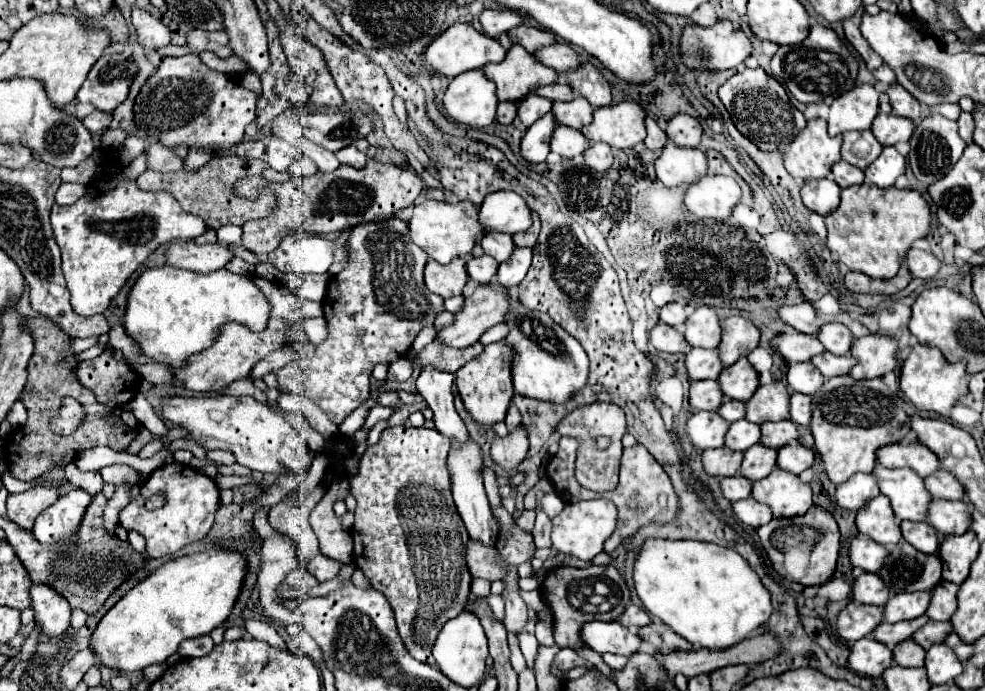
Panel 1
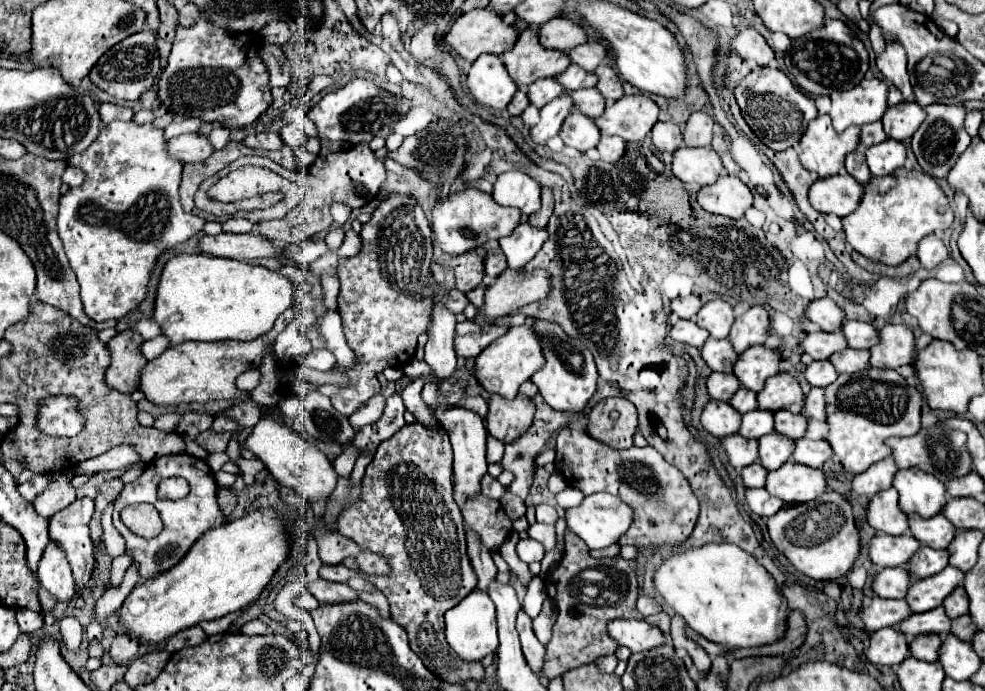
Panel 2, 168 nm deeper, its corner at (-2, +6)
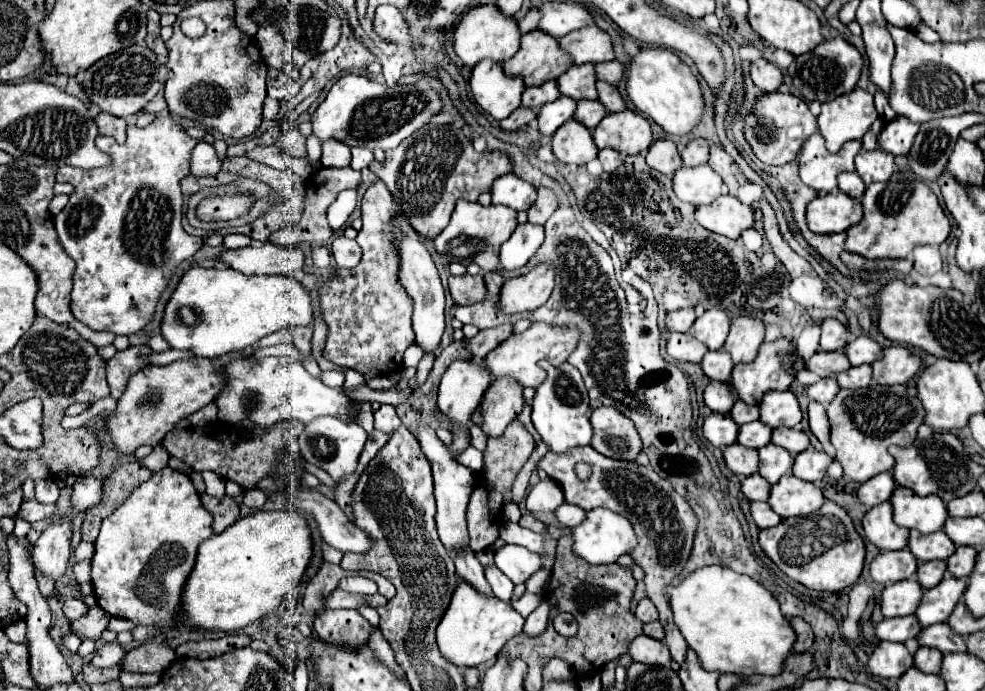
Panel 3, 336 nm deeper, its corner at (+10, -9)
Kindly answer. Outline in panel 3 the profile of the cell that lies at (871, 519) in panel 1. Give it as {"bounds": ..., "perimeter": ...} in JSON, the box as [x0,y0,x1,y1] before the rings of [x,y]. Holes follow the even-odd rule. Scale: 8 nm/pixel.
{"bounds":[863,502,909,550],"perimeter":[[[891,502],[873,506],[863,518],[863,530],[879,550],[903,550],[909,540],[909,530],[893,522]]]}

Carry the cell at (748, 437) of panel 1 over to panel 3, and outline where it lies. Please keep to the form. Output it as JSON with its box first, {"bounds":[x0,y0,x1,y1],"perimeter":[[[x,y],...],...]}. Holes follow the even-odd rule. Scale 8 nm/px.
{"bounds":[739,422,773,448],"perimeter":[[[747,422],[739,428],[739,444],[747,448],[763,448],[765,444],[771,442],[771,432],[773,428],[763,424],[763,422]]]}

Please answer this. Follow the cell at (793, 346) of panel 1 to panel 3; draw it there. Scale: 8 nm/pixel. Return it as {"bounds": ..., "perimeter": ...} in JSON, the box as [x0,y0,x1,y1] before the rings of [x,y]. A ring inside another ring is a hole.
{"bounds":[807,350,851,378],"perimeter":[[[837,350],[837,352],[817,352],[815,356],[811,356],[807,360],[807,370],[819,374],[821,378],[827,376],[835,376],[839,372],[845,372],[851,368],[851,362],[847,360],[845,352]]]}

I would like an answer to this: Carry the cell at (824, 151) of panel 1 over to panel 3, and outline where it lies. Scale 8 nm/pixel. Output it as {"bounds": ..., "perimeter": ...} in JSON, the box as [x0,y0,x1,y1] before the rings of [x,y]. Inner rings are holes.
{"bounds":[797,132,861,192],"perimeter":[[[819,132],[813,134],[797,156],[801,180],[819,192],[833,192],[837,188],[837,176],[841,172],[855,172],[853,158],[861,146],[861,140],[851,140],[843,144],[837,154],[831,154],[825,148],[823,136]]]}

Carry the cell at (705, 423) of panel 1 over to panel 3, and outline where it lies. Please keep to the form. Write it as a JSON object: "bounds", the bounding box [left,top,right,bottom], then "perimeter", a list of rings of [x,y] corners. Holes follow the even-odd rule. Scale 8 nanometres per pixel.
{"bounds":[703,414,739,446],"perimeter":[[[711,414],[705,418],[703,424],[703,436],[713,446],[729,446],[737,442],[739,436],[739,424],[729,414]]]}

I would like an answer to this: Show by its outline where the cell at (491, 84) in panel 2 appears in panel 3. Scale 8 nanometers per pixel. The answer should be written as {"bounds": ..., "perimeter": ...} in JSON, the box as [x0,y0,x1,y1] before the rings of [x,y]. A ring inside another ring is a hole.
{"bounds":[471,60,525,120],"perimeter":[[[481,60],[479,64],[475,64],[473,74],[471,74],[471,92],[475,102],[495,120],[503,120],[507,118],[515,108],[521,106],[521,94],[525,92],[525,82],[523,76],[507,76],[503,72],[503,66],[495,60]]]}

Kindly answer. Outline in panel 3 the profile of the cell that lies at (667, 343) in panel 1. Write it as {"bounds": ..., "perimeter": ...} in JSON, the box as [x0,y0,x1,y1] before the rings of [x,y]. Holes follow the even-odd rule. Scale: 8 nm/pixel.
{"bounds":[667,332,707,362],"perimeter":[[[673,332],[667,340],[667,354],[675,360],[685,362],[701,362],[701,358],[707,354],[707,346],[699,340],[695,340],[691,334],[679,334]]]}

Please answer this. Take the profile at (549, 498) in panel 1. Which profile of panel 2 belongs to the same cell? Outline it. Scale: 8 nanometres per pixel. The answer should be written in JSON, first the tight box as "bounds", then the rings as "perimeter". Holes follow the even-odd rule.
{"bounds":[557,487,583,509],"perimeter":[[[565,487],[561,493],[557,493],[557,505],[559,507],[563,507],[563,509],[571,509],[571,507],[575,507],[575,505],[579,505],[581,501],[583,501],[583,493],[579,493],[579,489],[575,489],[575,487]]]}

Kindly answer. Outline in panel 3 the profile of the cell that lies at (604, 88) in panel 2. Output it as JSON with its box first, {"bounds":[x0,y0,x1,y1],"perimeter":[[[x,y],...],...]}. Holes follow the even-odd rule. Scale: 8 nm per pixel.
{"bounds":[597,82,627,112],"perimeter":[[[597,82],[597,92],[599,92],[599,100],[607,106],[609,112],[621,112],[627,108],[621,92],[617,90],[617,86],[611,86],[609,82]]]}

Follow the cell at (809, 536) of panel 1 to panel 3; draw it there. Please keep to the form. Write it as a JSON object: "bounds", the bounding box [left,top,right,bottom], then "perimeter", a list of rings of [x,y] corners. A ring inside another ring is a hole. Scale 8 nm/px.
{"bounds":[759,500,865,592],"perimeter":[[[825,500],[823,510],[811,518],[789,518],[775,528],[759,532],[763,552],[793,580],[813,590],[843,592],[861,576],[865,562],[865,544],[857,534],[849,514],[835,502]]]}

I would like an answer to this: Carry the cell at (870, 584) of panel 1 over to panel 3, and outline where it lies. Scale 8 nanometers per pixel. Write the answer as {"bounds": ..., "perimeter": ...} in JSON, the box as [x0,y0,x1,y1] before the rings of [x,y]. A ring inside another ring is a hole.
{"bounds":[881,580,923,618],"perimeter":[[[901,580],[891,586],[885,586],[881,594],[881,612],[885,618],[893,616],[907,616],[915,614],[921,598],[923,598],[923,586],[915,580]]]}

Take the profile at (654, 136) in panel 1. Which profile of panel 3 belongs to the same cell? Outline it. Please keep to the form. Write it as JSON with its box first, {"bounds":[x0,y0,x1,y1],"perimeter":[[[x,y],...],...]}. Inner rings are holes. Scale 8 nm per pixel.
{"bounds":[647,140,683,176],"perimeter":[[[657,140],[651,144],[649,152],[647,152],[647,164],[667,176],[673,176],[683,164],[681,164],[681,156],[677,150],[677,144],[671,140]]]}

